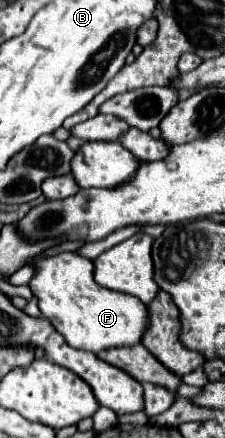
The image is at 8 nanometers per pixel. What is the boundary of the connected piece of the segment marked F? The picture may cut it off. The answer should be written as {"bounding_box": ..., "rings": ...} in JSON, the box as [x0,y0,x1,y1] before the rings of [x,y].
{"bounding_box":[29,251,147,353],"rings":[[[63,251],[53,257],[35,259],[33,267],[35,275],[29,281],[29,289],[37,297],[41,315],[63,335],[67,345],[99,353],[111,347],[131,347],[141,343],[143,329],[147,329],[147,307],[133,295],[97,285],[91,259]]]}

